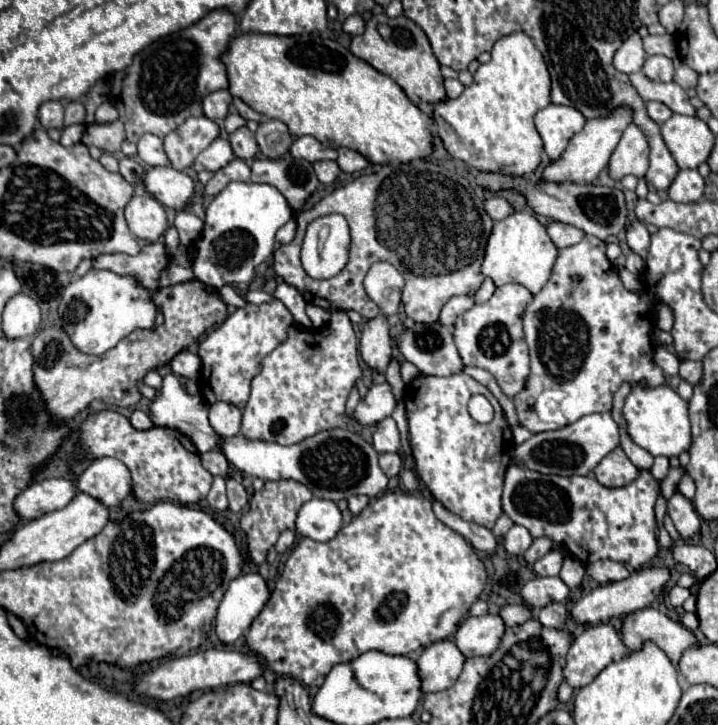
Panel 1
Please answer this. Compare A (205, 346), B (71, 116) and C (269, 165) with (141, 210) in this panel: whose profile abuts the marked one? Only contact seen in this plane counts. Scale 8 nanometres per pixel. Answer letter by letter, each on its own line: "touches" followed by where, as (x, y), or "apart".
A: apart
B: apart
C: apart

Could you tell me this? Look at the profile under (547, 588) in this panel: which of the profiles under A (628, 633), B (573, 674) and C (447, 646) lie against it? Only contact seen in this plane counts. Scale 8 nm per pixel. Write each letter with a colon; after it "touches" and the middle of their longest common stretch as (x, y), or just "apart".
A: apart
B: apart
C: apart

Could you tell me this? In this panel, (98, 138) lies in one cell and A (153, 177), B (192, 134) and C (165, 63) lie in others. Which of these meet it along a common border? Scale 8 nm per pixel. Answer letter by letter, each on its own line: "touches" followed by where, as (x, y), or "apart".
A: apart
B: apart
C: touches (124, 128)

